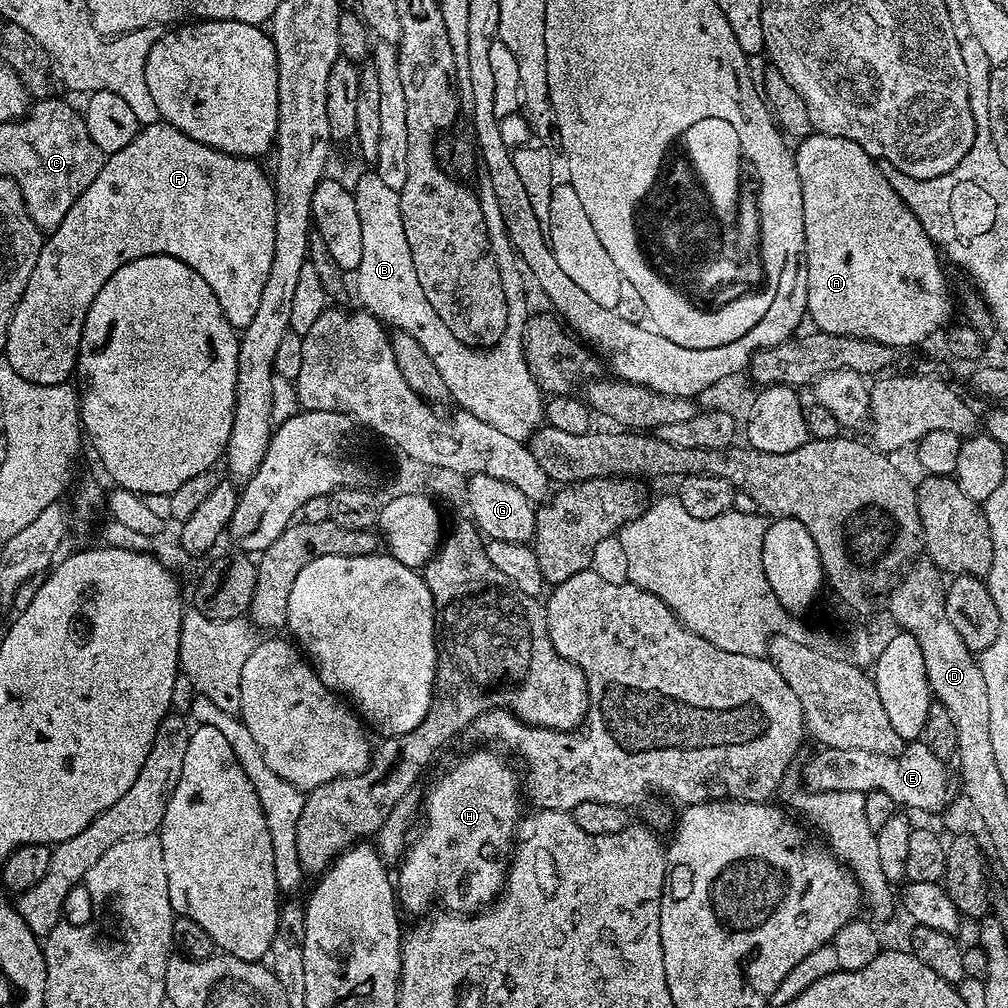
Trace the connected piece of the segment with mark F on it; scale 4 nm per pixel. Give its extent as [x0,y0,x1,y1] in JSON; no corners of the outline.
[2,122,276,386]

